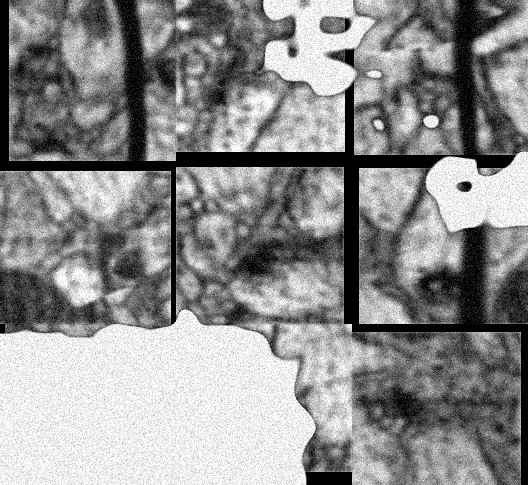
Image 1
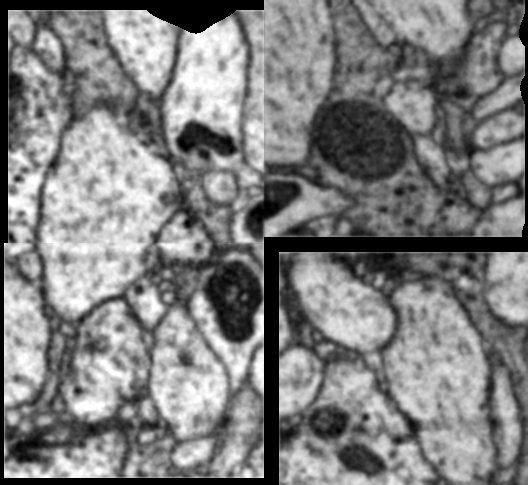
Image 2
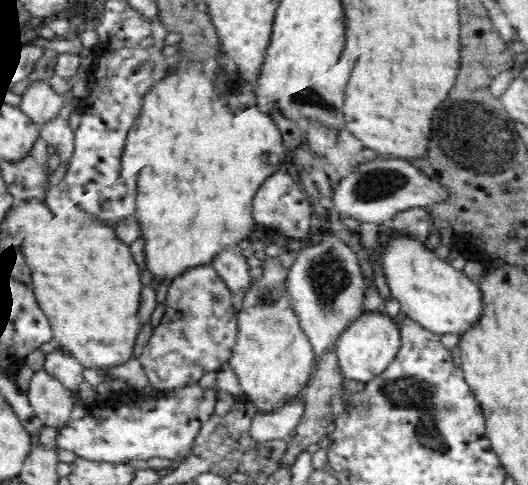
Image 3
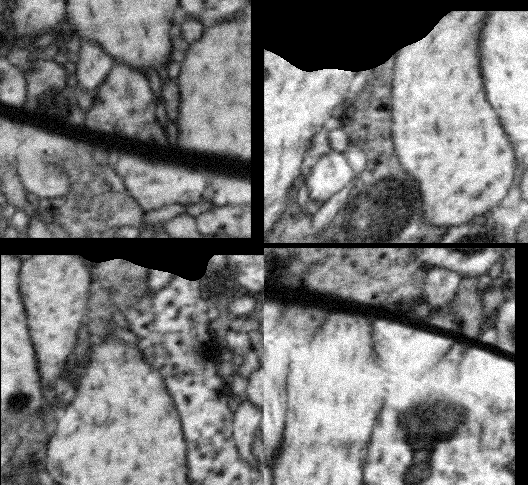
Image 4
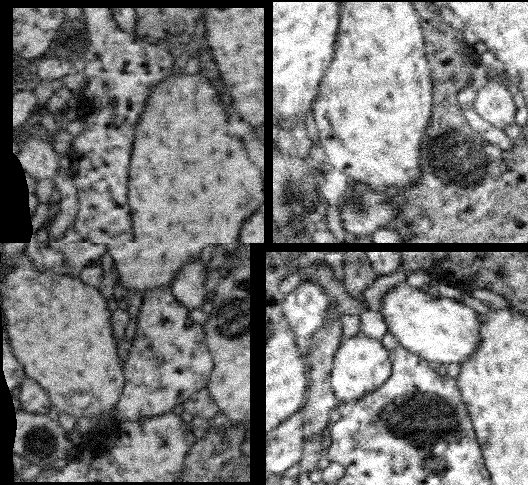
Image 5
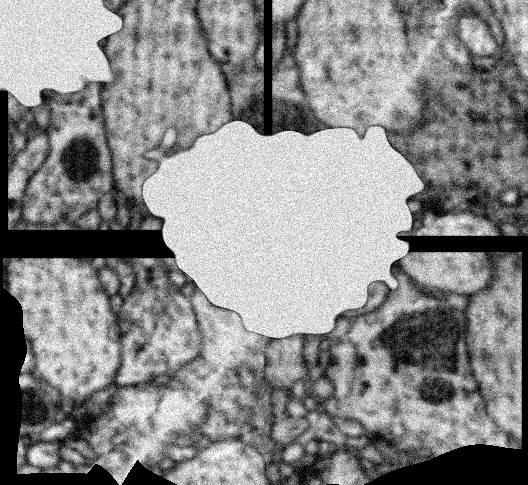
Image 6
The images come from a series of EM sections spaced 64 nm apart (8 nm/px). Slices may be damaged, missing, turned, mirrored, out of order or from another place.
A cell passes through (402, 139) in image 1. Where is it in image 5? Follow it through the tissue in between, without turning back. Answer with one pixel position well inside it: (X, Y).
(190, 285)

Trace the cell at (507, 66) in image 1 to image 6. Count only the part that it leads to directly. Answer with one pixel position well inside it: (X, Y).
(448, 260)

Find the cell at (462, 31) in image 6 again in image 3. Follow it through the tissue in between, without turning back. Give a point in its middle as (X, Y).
(527, 103)

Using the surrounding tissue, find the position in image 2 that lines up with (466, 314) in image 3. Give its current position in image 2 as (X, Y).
(387, 334)

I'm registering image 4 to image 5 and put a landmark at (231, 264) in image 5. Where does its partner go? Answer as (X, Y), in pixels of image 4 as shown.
(51, 42)

